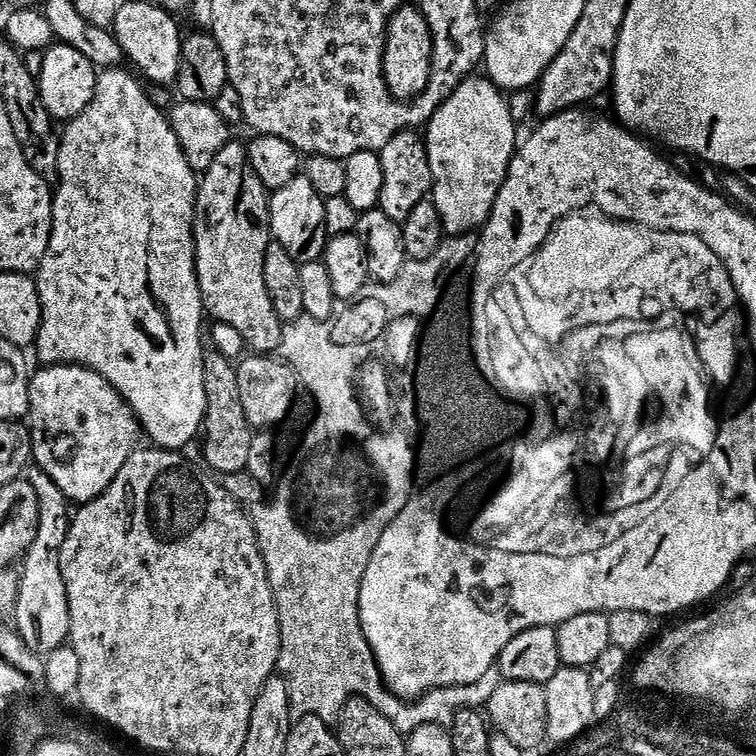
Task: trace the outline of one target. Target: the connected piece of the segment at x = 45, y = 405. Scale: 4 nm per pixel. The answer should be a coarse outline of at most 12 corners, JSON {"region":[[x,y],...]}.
{"region":[[102,374],[28,381],[32,459],[73,505],[97,500],[142,440]]}

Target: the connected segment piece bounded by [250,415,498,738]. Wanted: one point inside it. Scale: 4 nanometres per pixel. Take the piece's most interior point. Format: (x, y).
(349, 485)

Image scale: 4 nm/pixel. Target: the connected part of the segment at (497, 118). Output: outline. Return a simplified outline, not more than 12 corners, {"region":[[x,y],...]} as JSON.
{"region":[[473,74],[426,125],[449,236],[483,229],[516,155],[505,93]]}

